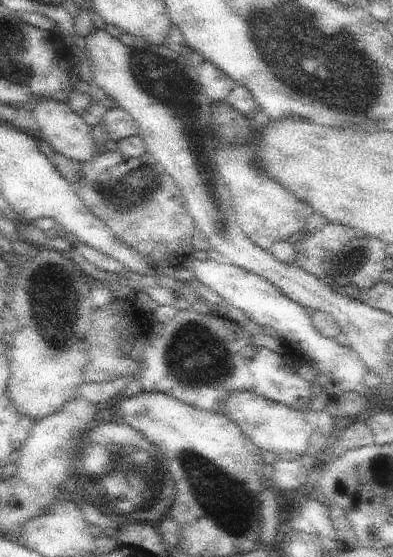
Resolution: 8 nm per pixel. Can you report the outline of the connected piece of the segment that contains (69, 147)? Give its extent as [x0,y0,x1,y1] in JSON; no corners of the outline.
[27,98,100,162]

